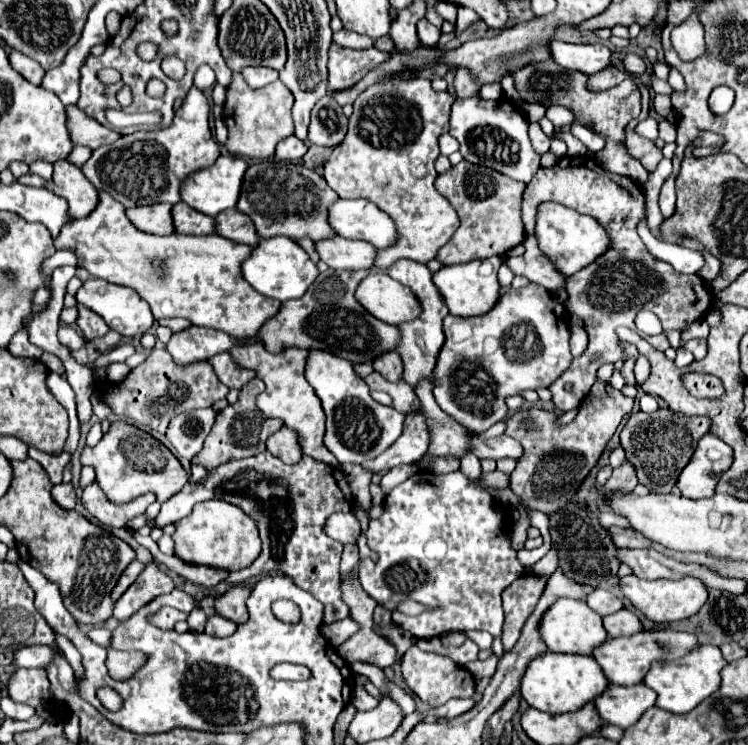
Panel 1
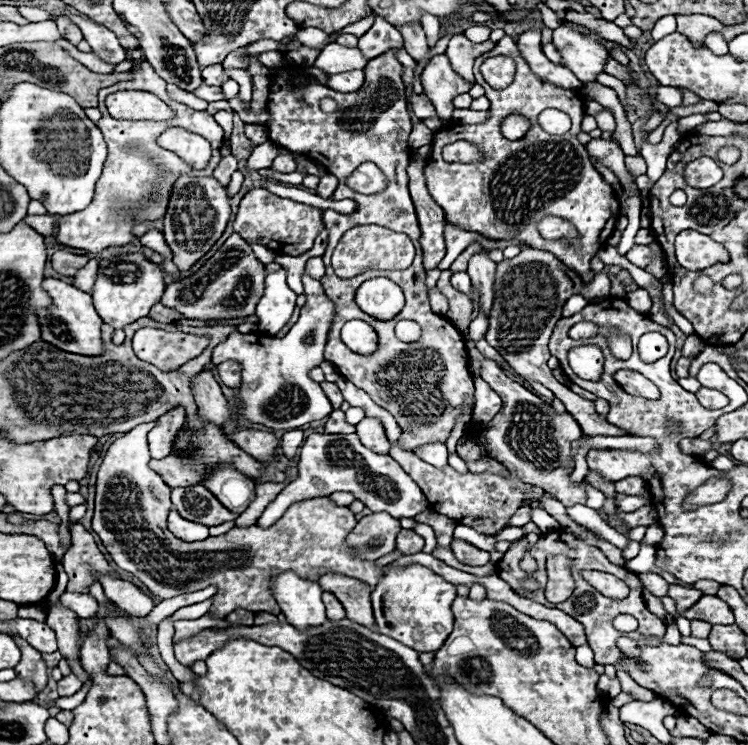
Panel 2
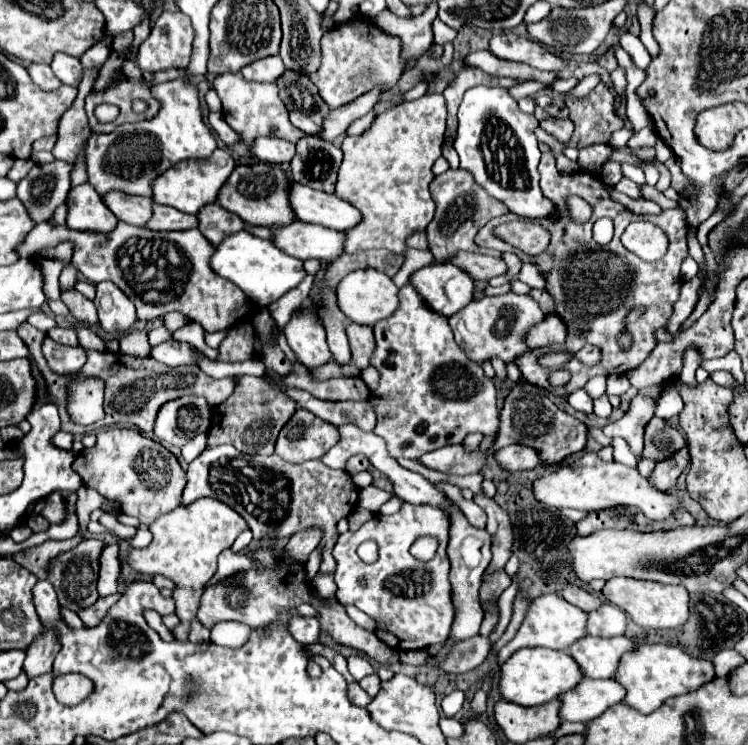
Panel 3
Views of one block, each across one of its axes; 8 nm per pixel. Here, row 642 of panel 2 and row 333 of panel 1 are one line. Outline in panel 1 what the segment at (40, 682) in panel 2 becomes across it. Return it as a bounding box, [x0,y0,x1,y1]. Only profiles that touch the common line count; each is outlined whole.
[8,330,42,358]

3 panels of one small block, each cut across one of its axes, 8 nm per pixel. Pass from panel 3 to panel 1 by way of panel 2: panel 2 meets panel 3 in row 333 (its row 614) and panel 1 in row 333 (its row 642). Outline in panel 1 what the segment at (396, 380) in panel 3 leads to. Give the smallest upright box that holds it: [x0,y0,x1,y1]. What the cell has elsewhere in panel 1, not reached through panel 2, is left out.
[388,258,448,386]

